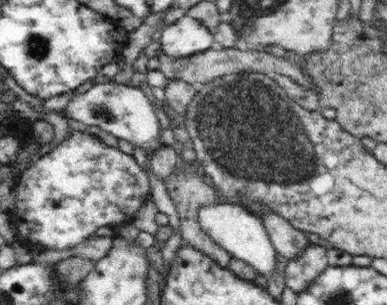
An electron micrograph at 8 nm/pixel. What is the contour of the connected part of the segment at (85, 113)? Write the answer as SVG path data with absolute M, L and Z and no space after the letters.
M100 78L85 93L73 95L65 107L65 113L69 114L69 118L76 119L80 123L85 123L89 127L96 126L110 136L126 140L132 146L140 147L147 154L148 151L155 154L159 148L162 148L159 144L159 135L162 129L154 103L150 102L146 93L140 88L119 82L115 84Z

